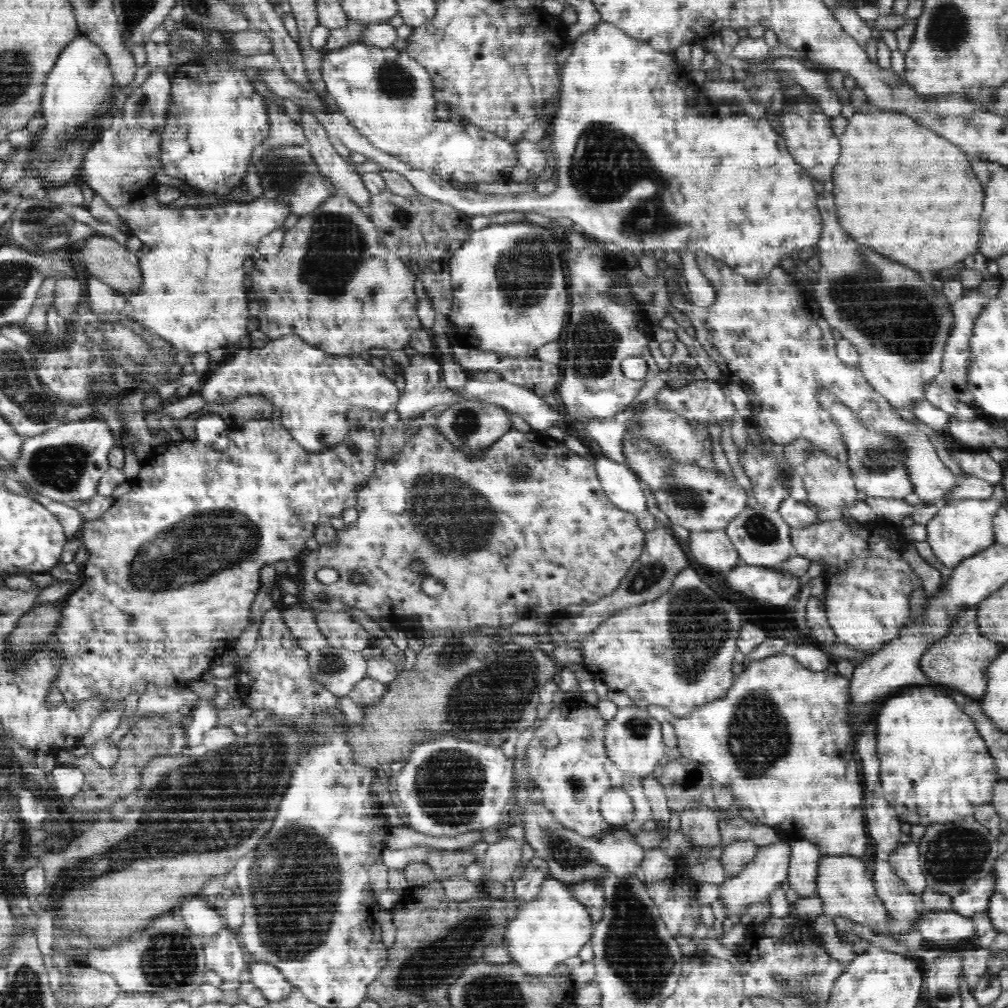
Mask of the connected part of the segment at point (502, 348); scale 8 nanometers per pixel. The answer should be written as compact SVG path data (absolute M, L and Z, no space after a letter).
M518 218L518 222L494 222L487 227L477 231L471 231L466 242L460 245L460 250L456 250L449 262L449 271L453 286L453 303L451 306L450 322L454 322L458 332L456 344L472 349L480 349L487 353L498 353L505 357L536 357L536 350L540 346L552 342L560 341L564 324L570 315L570 290L568 290L566 280L566 266L562 266L562 246L558 246L558 238L554 238L554 230L546 230L546 226L534 225L534 222L525 218Z

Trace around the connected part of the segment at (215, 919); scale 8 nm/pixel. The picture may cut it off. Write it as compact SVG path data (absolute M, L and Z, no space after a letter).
M186 898L186 902L180 904L178 916L184 919L184 924L194 934L202 934L204 936L203 942L211 939L220 928L226 926L226 920L216 912L212 910L202 898Z

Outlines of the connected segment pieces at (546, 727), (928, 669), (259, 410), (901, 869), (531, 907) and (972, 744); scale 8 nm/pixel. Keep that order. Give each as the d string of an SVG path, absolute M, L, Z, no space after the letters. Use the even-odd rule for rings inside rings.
M581 699L569 701L553 708L547 718L537 724L536 732L526 747L528 751L528 778L542 789L542 804L560 821L562 826L590 838L596 834L611 830L600 813L600 800L611 788L622 788L628 793L634 804L632 822L624 824L624 830L634 835L640 834L642 824L653 819L651 805L643 789L642 778L626 774L608 760L605 747L605 728L607 721L602 719L598 709ZM554 734L558 738L556 746L543 746L540 742Z
M976 608L959 610L954 622L947 630L946 636L933 642L922 654L919 666L930 682L952 686L958 692L968 694L966 698L979 701L982 694L986 694L987 671L1002 649L998 643L980 634Z
M242 396L232 404L211 406L210 410L222 416L226 422L246 422L246 418L270 418L274 407L263 396Z
M912 841L899 843L888 861L912 894L921 895L924 892L927 888L927 880L921 871L919 846L916 843Z
M548 876L537 897L520 904L518 914L506 924L502 939L506 938L506 946L512 958L522 967L522 972L537 977L547 975L564 960L578 956L582 946L590 943L593 925L586 906L572 896L566 884Z
M916 688L916 690L910 690L910 692L902 692L898 696L894 696L894 698L886 698L881 710L876 712L873 718L876 725L876 755L880 760L882 795L891 806L894 806L894 811L896 811L898 820L901 823L907 822L910 825L921 824L928 827L930 824L956 822L956 820L962 820L966 816L973 816L978 812L980 806L992 802L994 788L1000 779L998 773L994 770L994 757L990 756L990 751L987 749L985 740L978 732L972 718L964 713L961 702L952 700L946 692L936 690L936 688Z

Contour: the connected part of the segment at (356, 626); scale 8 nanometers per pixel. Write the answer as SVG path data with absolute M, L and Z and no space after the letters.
M318 610L314 612L318 620L318 630L324 634L328 646L361 652L369 644L366 629L348 612L333 612L331 610Z

